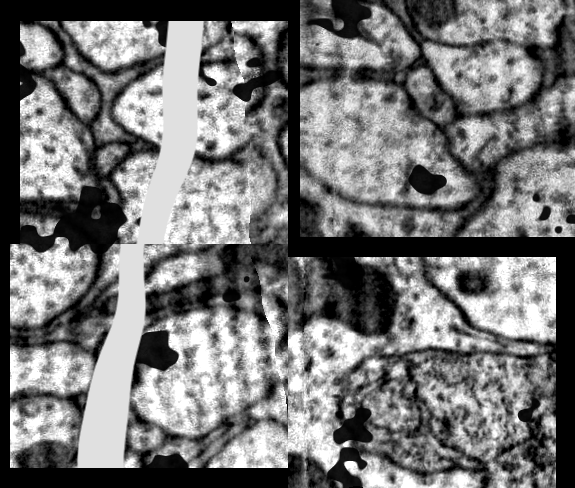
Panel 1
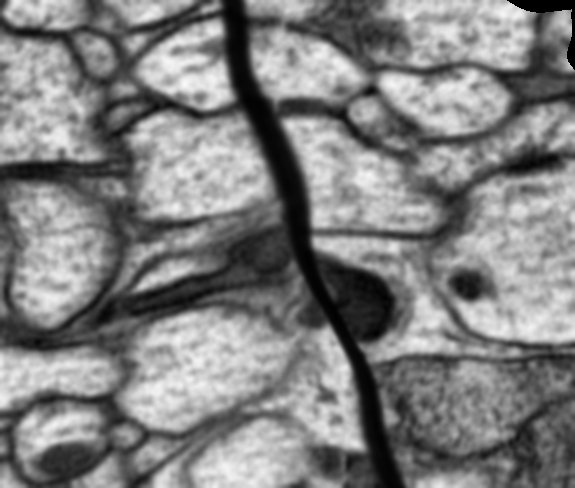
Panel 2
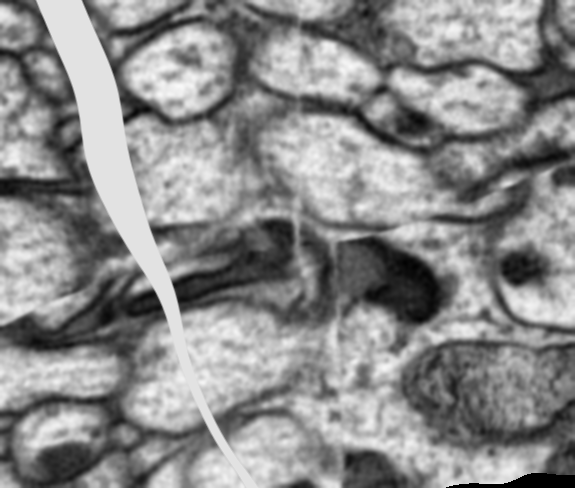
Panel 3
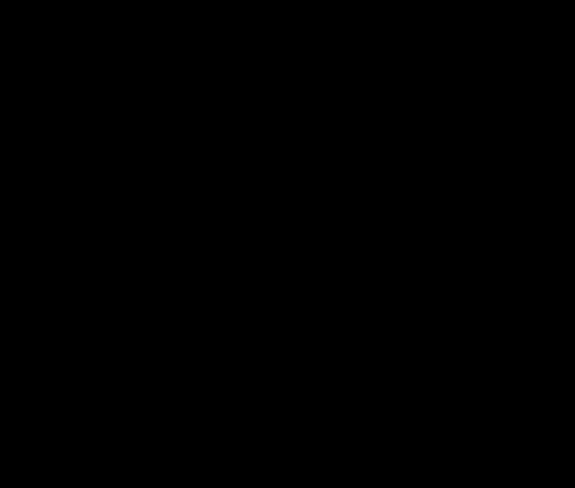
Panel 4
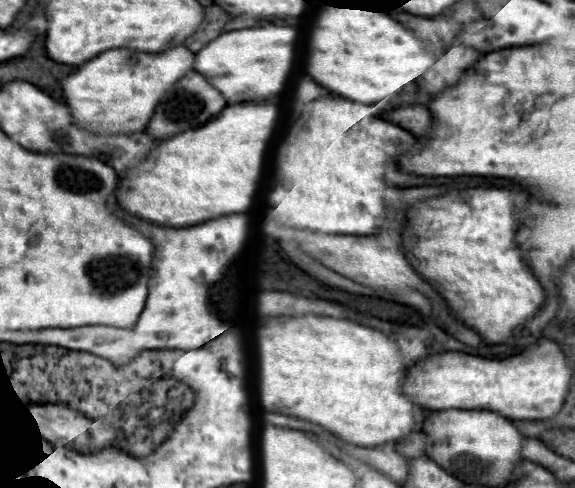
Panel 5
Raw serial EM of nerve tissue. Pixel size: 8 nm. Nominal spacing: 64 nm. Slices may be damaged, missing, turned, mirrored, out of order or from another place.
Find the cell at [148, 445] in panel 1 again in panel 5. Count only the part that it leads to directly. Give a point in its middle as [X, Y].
[412, 445]

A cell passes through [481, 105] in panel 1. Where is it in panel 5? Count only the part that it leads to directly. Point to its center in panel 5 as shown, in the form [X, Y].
[116, 94]

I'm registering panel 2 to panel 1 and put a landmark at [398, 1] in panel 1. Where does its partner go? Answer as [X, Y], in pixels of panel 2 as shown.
[337, 28]

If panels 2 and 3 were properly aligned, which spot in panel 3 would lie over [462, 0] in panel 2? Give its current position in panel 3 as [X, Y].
[463, 0]

